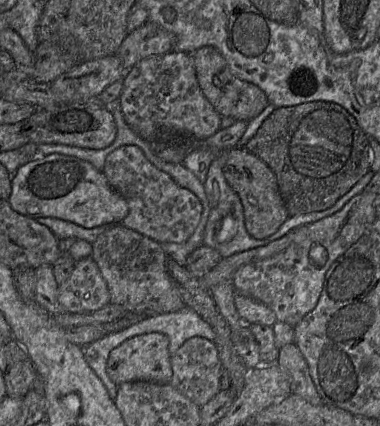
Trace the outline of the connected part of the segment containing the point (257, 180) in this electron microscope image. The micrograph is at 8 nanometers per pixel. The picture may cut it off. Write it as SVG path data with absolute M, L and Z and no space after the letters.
M232 147L221 152L217 157L220 156L224 156L224 177L240 197L247 232L256 239L275 234L288 219L289 214L273 171L258 156L244 147Z

